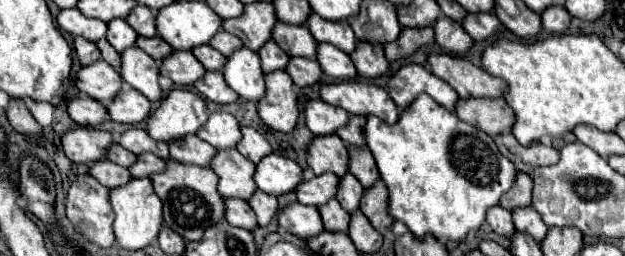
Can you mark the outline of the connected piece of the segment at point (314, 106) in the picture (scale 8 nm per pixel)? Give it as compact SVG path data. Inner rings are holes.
M308 99L304 103L304 121L314 135L336 133L342 125L348 123L348 117L350 115L344 109L326 105L322 99Z

